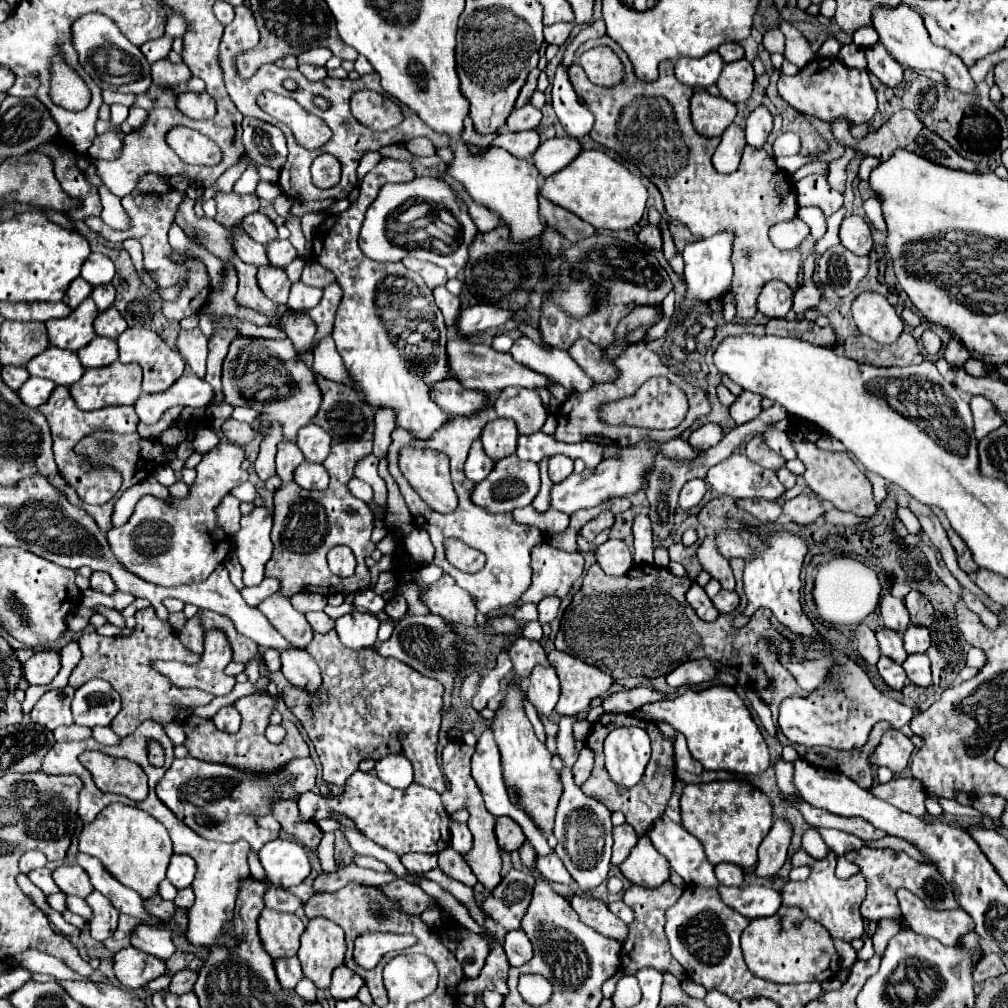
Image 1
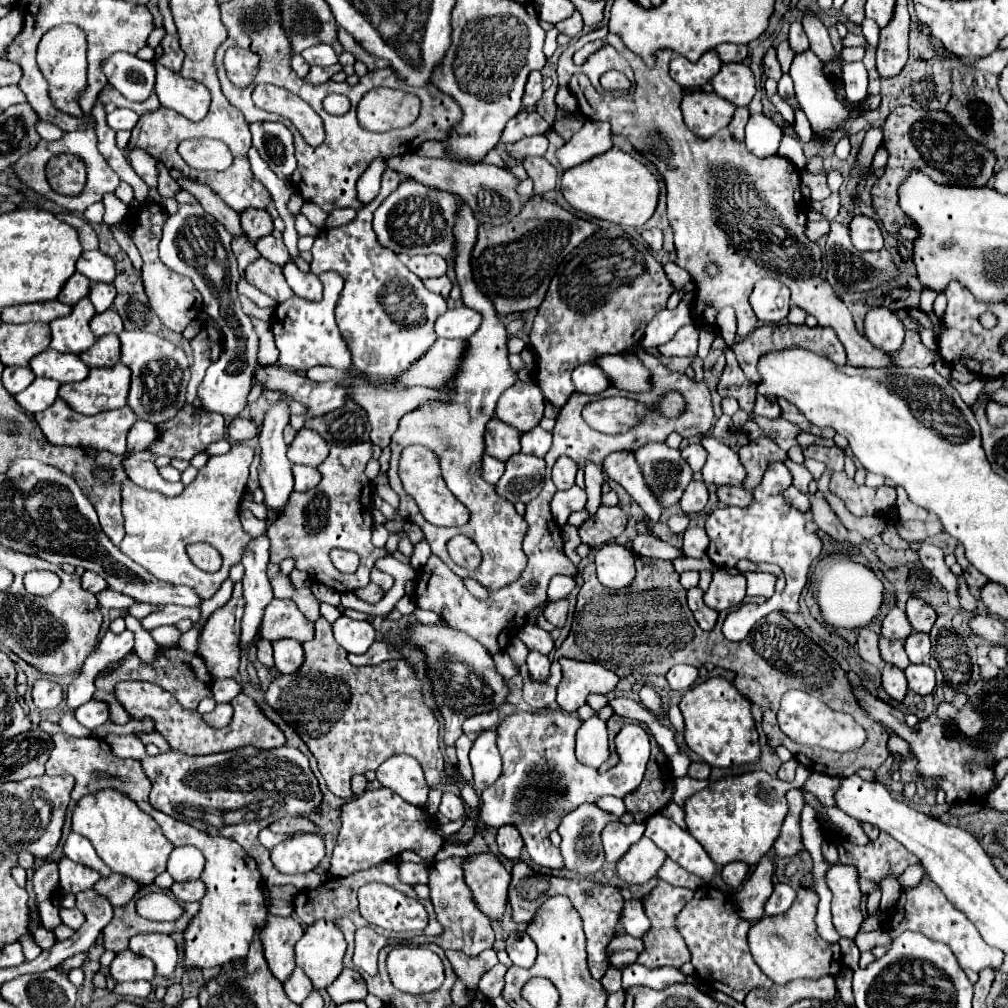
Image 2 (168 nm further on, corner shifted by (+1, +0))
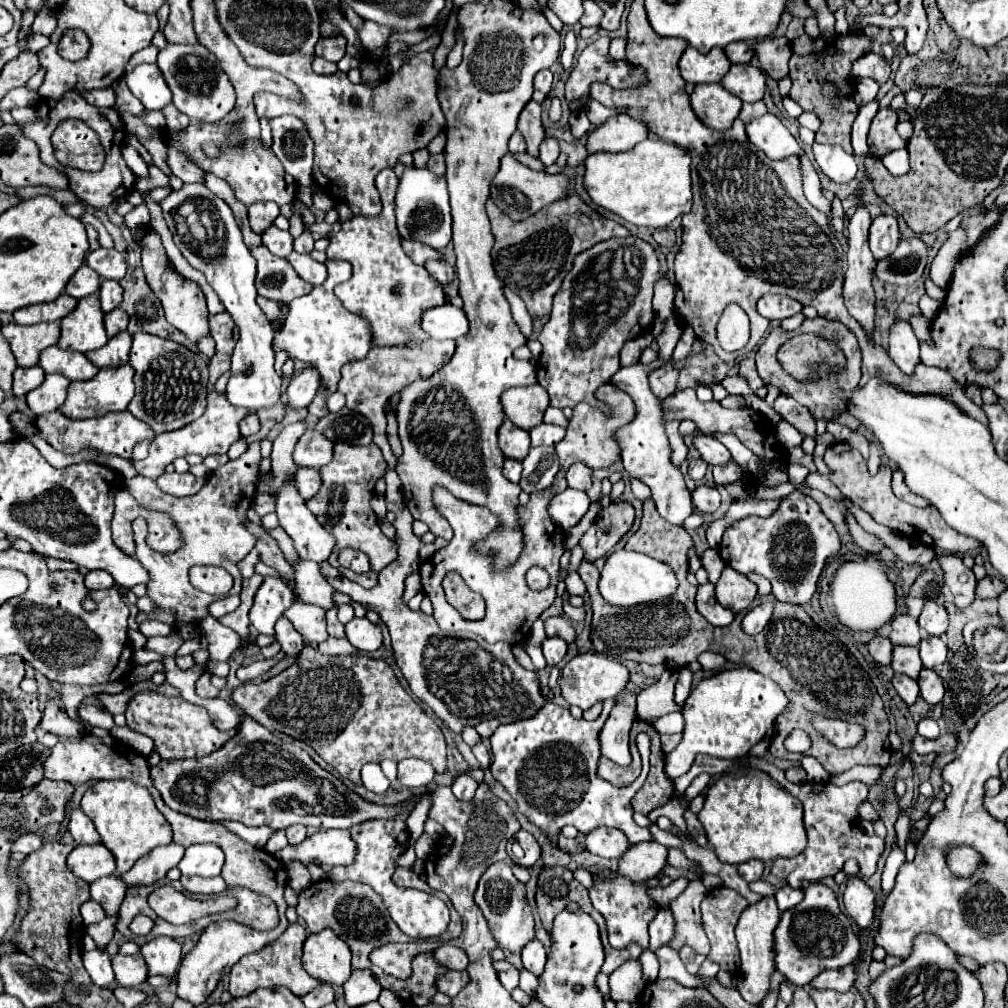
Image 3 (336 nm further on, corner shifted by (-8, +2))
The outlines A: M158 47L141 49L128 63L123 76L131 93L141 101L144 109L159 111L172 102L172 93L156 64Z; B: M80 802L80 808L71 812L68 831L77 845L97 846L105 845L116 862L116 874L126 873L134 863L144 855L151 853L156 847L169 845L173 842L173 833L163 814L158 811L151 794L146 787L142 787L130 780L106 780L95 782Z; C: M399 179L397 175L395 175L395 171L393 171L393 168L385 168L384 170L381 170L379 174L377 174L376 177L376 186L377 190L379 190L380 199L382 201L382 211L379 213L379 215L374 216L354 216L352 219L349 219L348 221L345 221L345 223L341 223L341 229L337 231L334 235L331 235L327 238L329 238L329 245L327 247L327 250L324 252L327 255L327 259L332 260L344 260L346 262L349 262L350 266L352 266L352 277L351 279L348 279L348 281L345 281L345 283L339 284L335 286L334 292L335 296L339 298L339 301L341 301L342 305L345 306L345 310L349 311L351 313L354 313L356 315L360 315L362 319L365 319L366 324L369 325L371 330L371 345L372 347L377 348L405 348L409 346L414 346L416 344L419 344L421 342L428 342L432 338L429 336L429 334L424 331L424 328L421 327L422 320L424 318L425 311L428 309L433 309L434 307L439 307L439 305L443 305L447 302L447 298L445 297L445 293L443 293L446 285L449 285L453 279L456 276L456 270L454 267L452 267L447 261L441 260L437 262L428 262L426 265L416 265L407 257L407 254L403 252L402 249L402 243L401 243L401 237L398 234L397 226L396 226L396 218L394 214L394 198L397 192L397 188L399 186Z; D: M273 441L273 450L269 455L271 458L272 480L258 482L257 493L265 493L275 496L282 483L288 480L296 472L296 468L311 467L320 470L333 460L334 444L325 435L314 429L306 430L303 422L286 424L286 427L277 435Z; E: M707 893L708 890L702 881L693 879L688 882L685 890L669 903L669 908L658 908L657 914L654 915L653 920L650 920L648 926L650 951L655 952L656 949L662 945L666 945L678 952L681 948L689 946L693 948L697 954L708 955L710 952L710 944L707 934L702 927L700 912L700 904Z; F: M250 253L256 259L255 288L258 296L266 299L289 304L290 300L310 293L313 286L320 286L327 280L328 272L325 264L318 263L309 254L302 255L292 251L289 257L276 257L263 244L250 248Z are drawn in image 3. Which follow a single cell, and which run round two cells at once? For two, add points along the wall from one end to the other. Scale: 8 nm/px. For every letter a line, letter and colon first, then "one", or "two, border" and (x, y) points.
A: two, border (155, 64), (140, 62), (125, 74)
B: two, border (80, 807), (94, 826), (102, 843)
C: two, border (424, 266), (427, 272), (443, 286)
D: two, border (305, 429), (298, 437), (292, 450), (292, 461), (296, 467)
E: two, border (669, 908), (673, 920), (673, 934), (665, 944)
F: two, border (286, 257), (292, 268), (312, 286)

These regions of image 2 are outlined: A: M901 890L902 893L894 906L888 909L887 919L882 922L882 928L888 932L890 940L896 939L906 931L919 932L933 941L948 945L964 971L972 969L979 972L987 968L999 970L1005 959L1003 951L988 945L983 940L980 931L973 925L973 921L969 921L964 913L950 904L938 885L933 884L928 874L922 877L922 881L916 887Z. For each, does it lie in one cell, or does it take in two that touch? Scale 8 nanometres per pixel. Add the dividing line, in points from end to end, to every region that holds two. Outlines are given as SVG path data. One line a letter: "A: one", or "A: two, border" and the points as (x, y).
A: one

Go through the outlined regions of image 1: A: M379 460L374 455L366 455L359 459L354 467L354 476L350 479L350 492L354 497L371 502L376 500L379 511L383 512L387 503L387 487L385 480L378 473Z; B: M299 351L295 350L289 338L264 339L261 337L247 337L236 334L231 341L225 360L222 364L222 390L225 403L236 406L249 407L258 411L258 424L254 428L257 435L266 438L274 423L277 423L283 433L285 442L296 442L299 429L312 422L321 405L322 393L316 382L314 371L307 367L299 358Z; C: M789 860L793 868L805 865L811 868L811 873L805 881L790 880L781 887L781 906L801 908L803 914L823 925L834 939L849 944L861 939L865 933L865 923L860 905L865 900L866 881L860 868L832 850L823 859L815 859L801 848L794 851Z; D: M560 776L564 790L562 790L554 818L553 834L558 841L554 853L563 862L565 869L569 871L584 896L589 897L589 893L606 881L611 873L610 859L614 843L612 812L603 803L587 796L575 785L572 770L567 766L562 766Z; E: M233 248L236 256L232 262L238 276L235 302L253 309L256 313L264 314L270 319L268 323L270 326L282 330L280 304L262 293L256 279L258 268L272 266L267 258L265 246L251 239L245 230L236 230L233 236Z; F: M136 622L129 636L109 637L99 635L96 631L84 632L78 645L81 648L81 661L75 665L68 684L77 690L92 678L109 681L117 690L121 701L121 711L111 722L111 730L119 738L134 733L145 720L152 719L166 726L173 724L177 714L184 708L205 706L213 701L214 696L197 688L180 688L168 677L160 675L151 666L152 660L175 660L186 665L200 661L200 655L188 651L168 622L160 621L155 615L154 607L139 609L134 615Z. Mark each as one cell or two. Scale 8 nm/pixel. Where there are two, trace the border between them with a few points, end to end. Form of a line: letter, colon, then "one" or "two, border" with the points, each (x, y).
A: two, border (354, 476), (364, 480), (372, 488), (373, 498)
B: one
C: two, border (840, 855), (834, 866), (834, 872), (839, 878), (846, 878), (859, 872)
D: one
E: two, border (235, 256), (247, 262), (258, 267)
F: one

